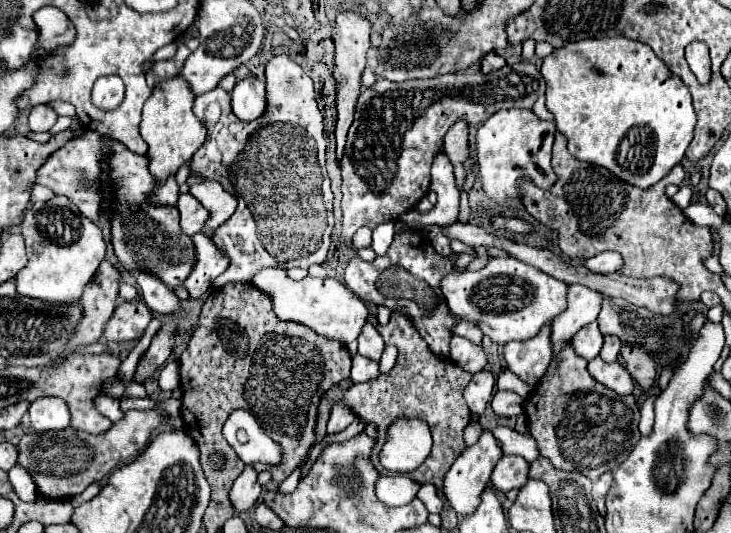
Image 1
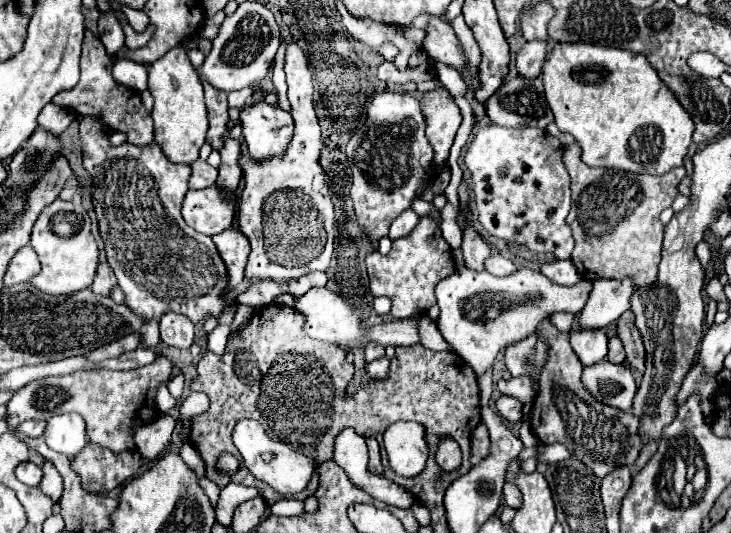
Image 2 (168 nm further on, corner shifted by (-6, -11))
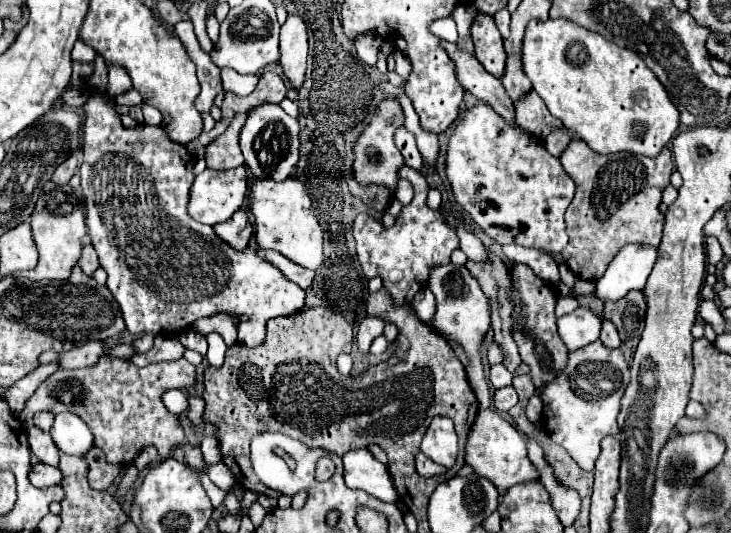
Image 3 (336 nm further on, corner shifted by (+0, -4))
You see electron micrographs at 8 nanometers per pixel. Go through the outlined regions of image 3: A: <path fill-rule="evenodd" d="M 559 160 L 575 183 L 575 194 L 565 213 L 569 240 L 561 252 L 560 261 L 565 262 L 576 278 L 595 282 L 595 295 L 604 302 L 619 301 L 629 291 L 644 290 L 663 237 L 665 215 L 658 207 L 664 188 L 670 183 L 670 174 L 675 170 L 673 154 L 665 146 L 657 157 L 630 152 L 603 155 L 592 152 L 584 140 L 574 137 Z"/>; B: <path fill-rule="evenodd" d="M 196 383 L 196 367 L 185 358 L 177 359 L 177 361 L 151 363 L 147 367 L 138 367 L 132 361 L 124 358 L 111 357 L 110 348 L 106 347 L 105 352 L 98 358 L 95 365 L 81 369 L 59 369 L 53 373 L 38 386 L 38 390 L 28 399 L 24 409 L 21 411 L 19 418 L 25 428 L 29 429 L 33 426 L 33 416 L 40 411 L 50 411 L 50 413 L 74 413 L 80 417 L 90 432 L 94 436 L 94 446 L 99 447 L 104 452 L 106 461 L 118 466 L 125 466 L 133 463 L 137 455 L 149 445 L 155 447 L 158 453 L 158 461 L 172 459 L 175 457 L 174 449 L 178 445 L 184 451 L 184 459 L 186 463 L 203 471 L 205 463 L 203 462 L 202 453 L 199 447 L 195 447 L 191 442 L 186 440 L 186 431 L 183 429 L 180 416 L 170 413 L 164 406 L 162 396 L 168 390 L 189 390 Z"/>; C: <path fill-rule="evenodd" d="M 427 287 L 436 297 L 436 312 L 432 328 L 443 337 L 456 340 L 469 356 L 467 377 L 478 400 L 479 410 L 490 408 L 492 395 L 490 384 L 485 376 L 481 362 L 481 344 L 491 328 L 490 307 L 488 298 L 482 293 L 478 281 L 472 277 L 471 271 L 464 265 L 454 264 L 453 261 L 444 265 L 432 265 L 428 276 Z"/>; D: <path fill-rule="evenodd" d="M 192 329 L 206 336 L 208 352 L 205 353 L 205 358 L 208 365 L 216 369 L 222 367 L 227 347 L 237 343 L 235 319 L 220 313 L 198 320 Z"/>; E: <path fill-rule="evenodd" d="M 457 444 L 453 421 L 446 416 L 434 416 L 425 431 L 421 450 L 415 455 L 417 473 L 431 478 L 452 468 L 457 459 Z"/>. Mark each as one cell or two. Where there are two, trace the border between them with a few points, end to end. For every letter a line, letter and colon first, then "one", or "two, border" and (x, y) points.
A: two, border (658, 246), (641, 242), (628, 242), (624, 244), (615, 253), (595, 282)
B: one
C: one
D: two, border (205, 335), (209, 332), (217, 332), (227, 346)
E: two, border (420, 450), (433, 460), (446, 469)

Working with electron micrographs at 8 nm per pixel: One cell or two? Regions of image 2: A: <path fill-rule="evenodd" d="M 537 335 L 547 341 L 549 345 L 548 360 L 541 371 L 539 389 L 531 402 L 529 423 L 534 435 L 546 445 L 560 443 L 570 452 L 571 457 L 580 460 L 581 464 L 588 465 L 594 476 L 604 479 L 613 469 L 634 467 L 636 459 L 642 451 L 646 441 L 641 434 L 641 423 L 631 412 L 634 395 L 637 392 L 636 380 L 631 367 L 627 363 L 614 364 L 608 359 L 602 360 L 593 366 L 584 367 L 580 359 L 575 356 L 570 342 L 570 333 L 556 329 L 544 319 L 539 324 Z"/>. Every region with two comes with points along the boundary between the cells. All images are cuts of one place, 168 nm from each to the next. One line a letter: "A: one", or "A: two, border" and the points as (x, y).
A: two, border (585, 367), (580, 379), (588, 391), (599, 401), (607, 405), (620, 410), (630, 411)

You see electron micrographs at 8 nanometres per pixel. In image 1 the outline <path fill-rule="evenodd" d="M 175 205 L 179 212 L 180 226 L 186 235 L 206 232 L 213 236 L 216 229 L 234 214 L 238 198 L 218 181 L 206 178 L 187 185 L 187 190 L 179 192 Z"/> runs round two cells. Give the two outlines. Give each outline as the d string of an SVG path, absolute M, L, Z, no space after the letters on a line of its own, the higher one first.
M210 178L187 185L187 191L210 212L209 220L203 229L209 236L213 236L216 229L234 214L238 206L238 198L229 193L218 181Z
M182 190L175 205L179 212L180 226L186 235L194 236L195 233L203 232L210 212L194 195L187 190Z

